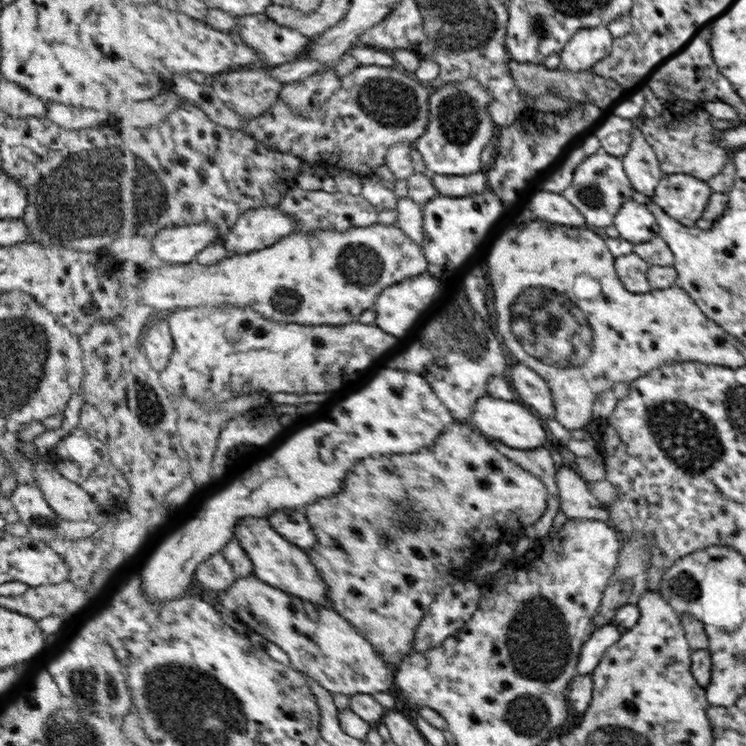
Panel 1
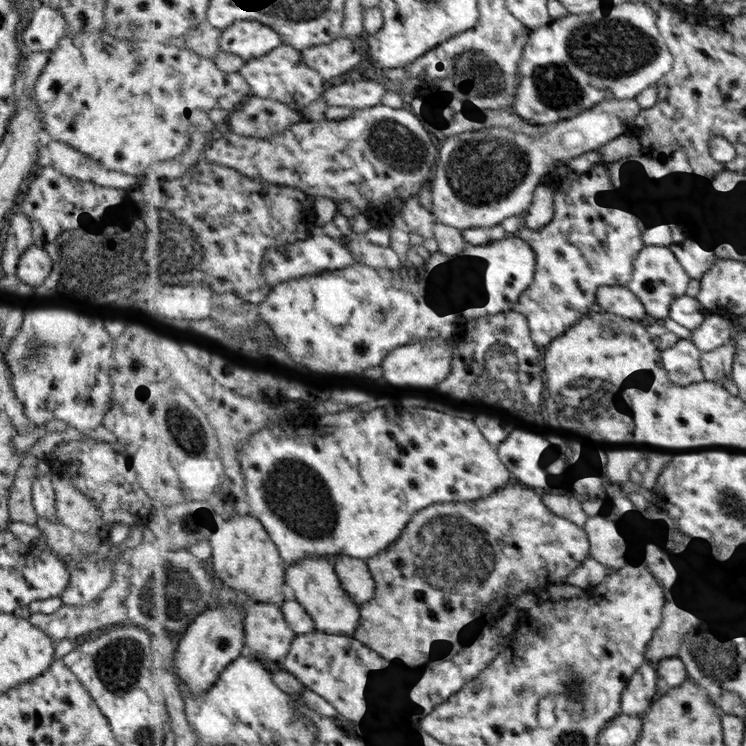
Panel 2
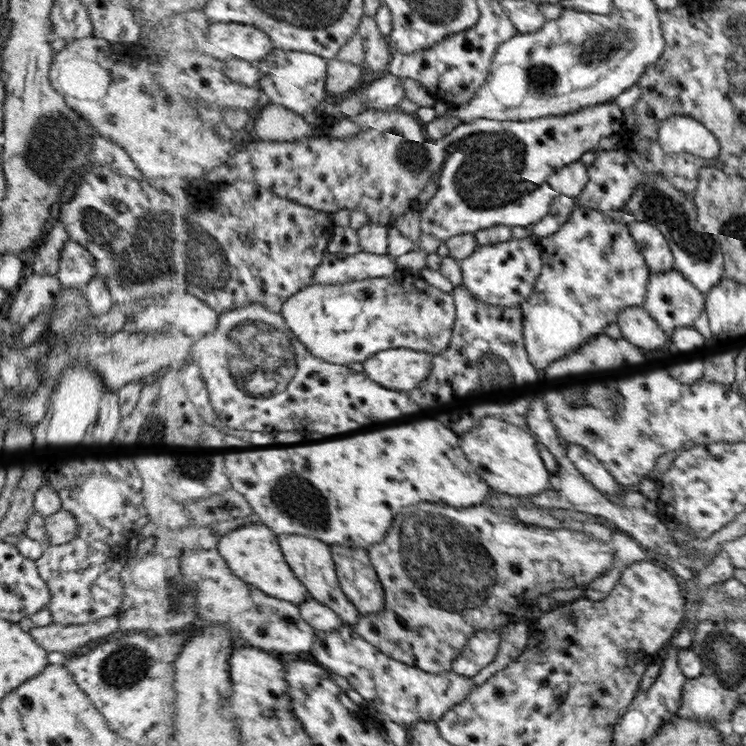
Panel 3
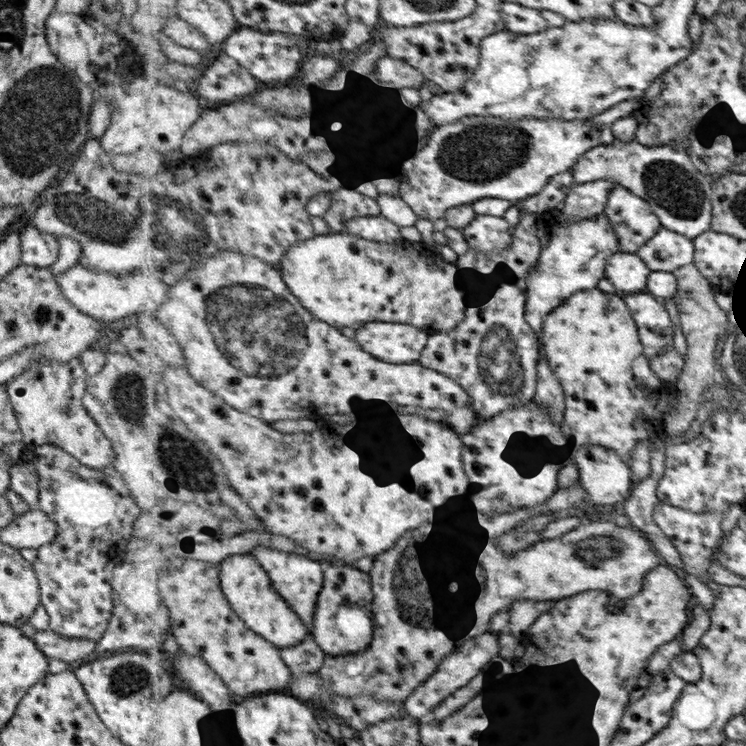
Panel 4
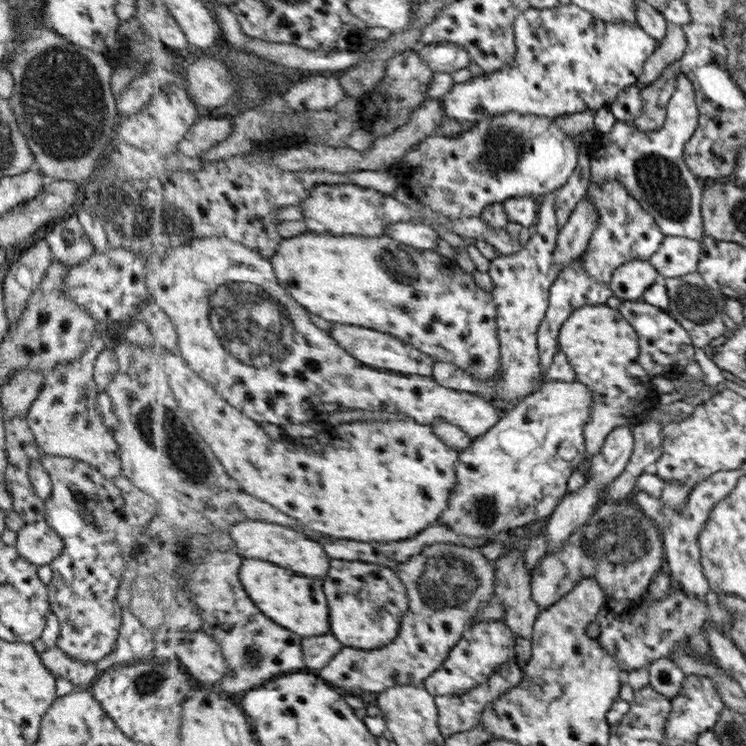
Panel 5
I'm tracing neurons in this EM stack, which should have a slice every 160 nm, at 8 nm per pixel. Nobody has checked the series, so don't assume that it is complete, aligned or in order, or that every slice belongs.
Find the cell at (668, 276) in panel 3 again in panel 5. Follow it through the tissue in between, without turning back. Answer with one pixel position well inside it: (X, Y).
(678, 257)

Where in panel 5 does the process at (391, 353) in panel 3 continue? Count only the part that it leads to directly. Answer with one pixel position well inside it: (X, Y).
(382, 350)

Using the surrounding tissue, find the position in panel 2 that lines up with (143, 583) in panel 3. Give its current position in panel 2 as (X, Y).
(140, 575)

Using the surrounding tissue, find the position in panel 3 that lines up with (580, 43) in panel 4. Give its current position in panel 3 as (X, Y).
(567, 39)

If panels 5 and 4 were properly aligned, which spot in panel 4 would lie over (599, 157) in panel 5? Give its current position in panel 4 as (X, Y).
(592, 159)

